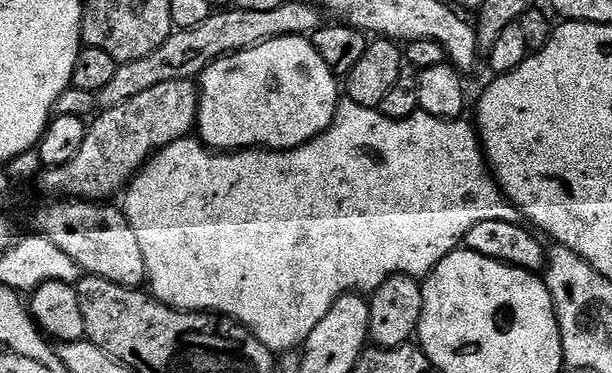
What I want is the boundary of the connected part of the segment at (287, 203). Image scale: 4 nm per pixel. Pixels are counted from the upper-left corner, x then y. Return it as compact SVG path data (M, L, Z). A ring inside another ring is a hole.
M344 98L327 132L292 151L244 149L216 153L195 137L178 139L168 147L162 147L131 180L121 202L121 210L127 216L133 234L137 236L137 245L141 245L141 253L145 257L147 283L152 291L150 294L166 307L175 307L179 311L227 315L242 327L248 327L272 353L291 353L302 348L309 333L321 325L321 317L329 313L329 309L342 295L375 291L390 275L412 275L414 279L422 280L464 242L475 225L508 218L509 204L487 166L476 124L466 123L465 120L463 117L438 119L422 113L411 115L408 119L390 119L376 108L362 107Z

